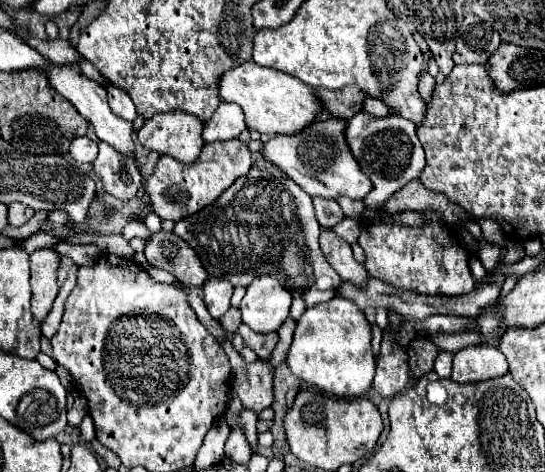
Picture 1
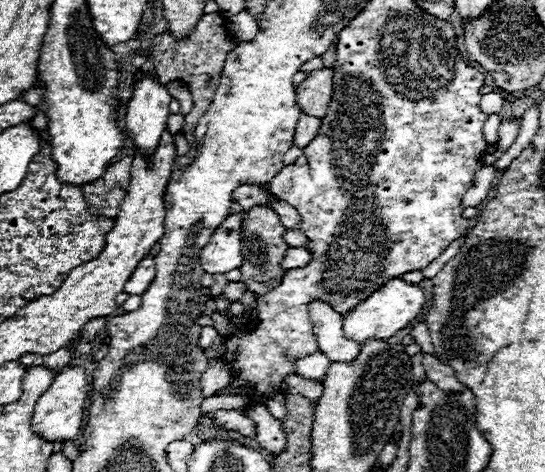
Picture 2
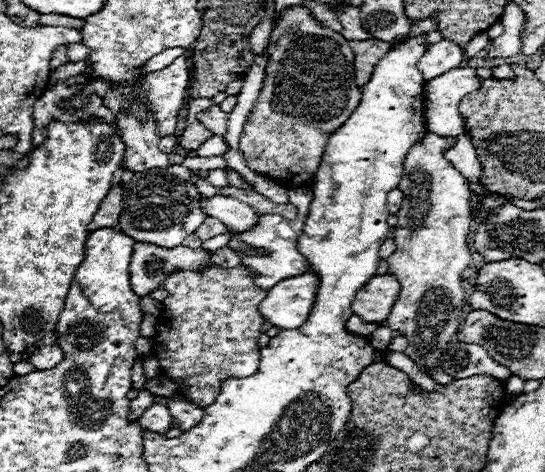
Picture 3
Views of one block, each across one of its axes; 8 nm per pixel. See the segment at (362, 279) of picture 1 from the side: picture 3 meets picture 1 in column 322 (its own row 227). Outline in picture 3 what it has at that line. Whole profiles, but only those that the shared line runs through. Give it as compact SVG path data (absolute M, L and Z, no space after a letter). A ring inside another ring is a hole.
M214 196L210 200L202 198L200 204L208 216L218 218L222 224L226 224L234 232L246 232L258 222L256 210L234 198L226 198L226 196Z

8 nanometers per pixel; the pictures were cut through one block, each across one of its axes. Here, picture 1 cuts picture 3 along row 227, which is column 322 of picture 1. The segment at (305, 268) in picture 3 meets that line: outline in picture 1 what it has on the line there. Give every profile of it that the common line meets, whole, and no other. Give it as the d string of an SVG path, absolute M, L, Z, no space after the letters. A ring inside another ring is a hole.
M252 168L246 176L238 178L214 204L206 206L204 210L196 212L190 218L176 222L174 232L196 250L208 276L224 278L232 286L248 286L256 276L266 273L278 278L280 284L288 292L292 292L292 296L302 296L308 306L316 306L334 298L336 296L334 292L342 280L326 262L320 250L320 244L318 244L320 224L314 214L312 198L306 196L306 192L302 192L302 188L294 184L294 180L276 178L258 168ZM248 222L258 222L256 236L252 236L252 240L248 238L248 230L250 230Z

